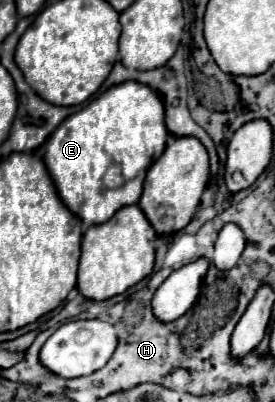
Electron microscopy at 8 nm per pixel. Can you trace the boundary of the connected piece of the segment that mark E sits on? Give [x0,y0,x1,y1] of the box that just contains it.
[45,80,167,224]

